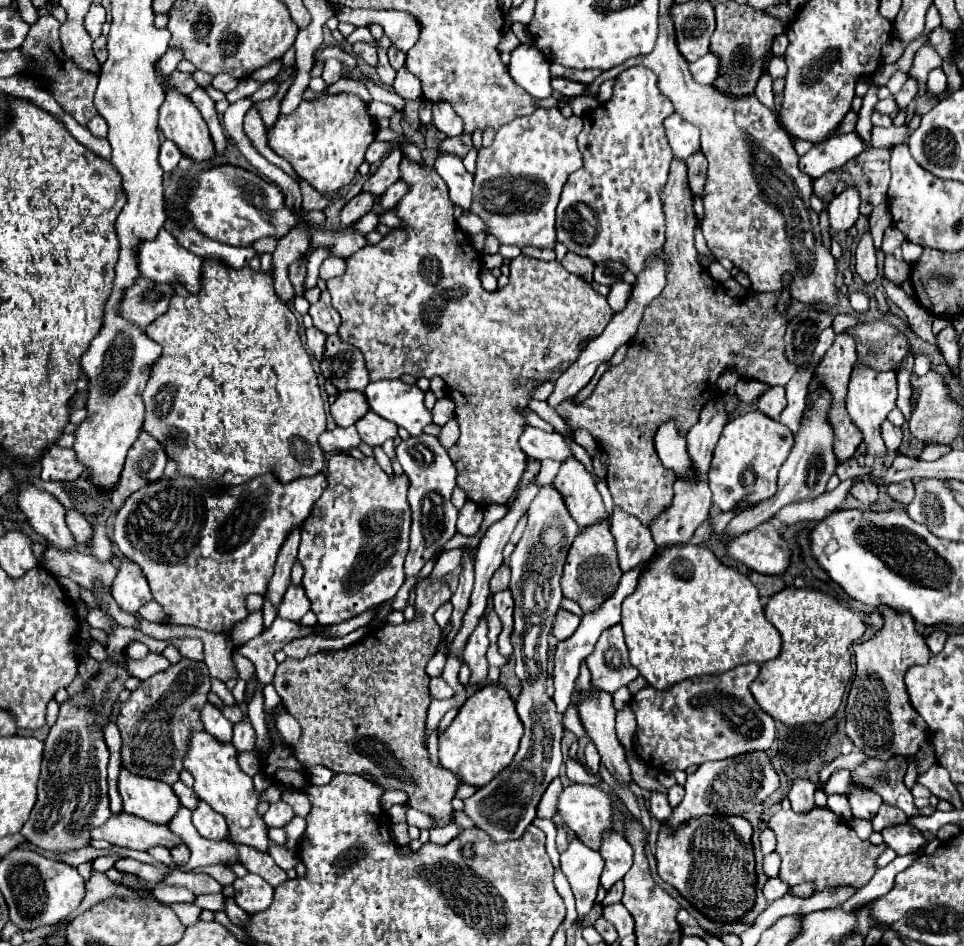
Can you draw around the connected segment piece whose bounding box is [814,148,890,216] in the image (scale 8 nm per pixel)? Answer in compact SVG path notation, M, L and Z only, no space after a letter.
M868 148L864 154L852 158L848 164L826 172L824 176L820 176L814 182L814 192L822 198L822 200L832 200L832 196L840 194L844 188L848 186L856 186L860 188L860 214L870 214L878 204L882 204L886 200L886 192L888 192L888 184L890 184L890 150L888 148Z

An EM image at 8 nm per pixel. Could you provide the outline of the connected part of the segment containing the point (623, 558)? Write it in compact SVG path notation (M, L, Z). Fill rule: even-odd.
M614 508L610 524L612 524L612 536L616 540L618 562L624 572L652 558L652 554L656 552L656 544L648 528L640 524L636 516L628 516L624 510Z

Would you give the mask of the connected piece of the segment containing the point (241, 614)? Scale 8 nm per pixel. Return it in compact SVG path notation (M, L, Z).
M266 472L242 486L228 486L212 492L198 484L194 478L176 474L174 478L148 482L130 494L114 518L112 538L120 552L142 568L152 588L152 596L170 616L170 624L188 624L210 632L228 634L238 620L244 620L248 616L244 598L252 592L258 592L262 596L266 594L282 542L294 526L302 524L308 518L312 504L322 496L324 488L326 476L322 472L314 476L302 476L288 484L282 484L274 472Z

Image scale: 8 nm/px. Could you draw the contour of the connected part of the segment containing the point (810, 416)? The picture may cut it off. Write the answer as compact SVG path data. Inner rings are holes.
M816 386L816 390L810 392L808 404L802 412L800 428L796 432L792 452L790 452L788 460L784 462L784 466L780 468L778 492L772 498L758 502L750 512L744 512L744 514L738 514L736 518L732 518L722 534L722 540L744 534L762 522L770 522L776 516L776 512L780 508L784 508L786 504L794 504L800 500L814 500L816 496L826 492L826 484L838 466L838 458L834 454L834 428L828 420L830 408L832 408L832 394L824 386Z

